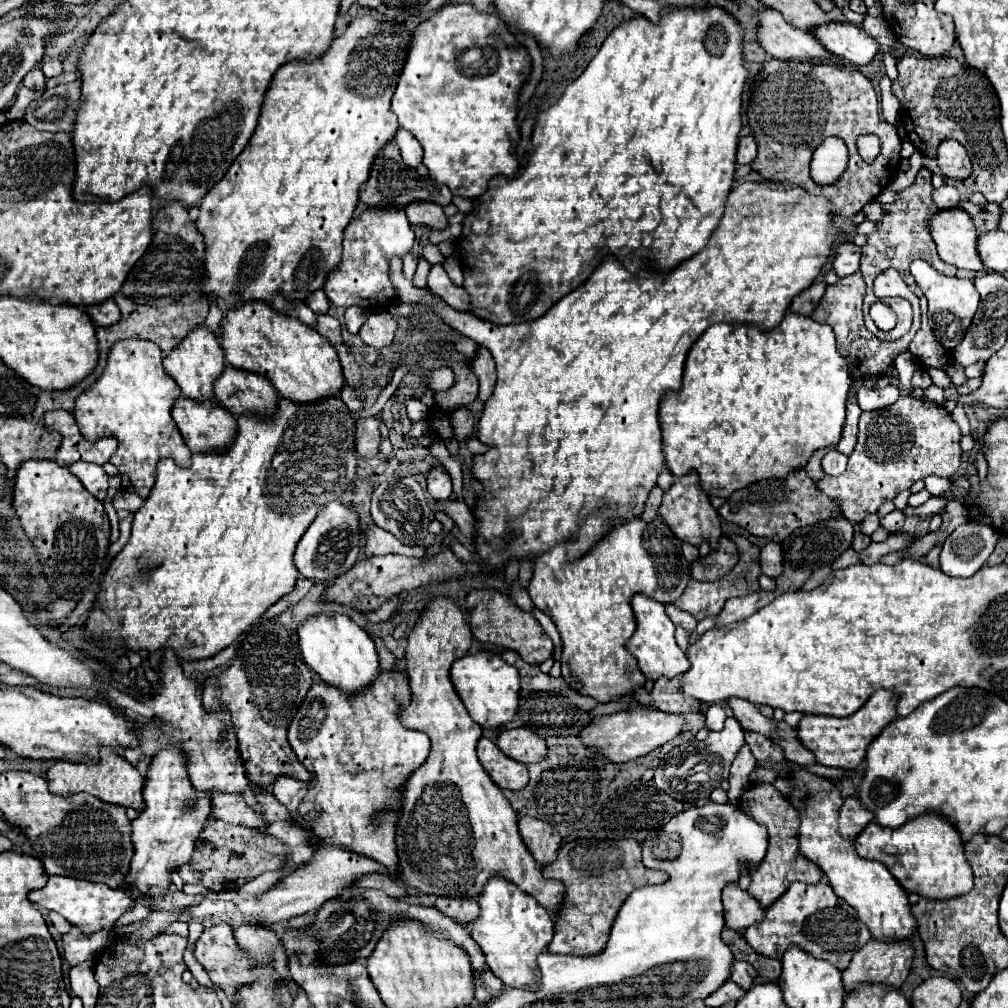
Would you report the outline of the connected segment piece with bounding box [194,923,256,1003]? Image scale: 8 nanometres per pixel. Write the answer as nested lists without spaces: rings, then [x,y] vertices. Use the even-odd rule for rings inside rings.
[[[218,923],[212,929],[204,929],[202,937],[196,943],[194,957],[202,963],[202,967],[208,971],[210,979],[226,993],[226,997],[232,1003],[236,1003],[240,987],[256,981],[256,975],[250,973],[250,969],[256,965],[256,961],[238,947],[238,943],[234,939],[234,931],[232,931],[232,927],[228,923]]]

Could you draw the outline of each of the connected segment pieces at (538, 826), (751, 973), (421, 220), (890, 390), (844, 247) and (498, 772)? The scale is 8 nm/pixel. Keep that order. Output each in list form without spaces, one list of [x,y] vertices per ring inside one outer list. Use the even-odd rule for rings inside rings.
[[[522,817],[518,821],[522,839],[526,843],[526,847],[530,849],[532,857],[536,859],[536,863],[550,865],[552,861],[556,861],[558,849],[562,845],[562,837],[560,833],[556,833],[556,829],[552,829],[550,825],[544,825],[544,821],[536,821],[532,817]]]
[[[734,961],[732,967],[732,981],[738,983],[742,989],[750,989],[754,985],[754,977],[756,977],[756,969],[752,965],[748,965],[746,961]]]
[[[410,201],[404,211],[412,225],[428,225],[430,229],[444,229],[448,225],[442,207],[432,201]]]
[[[854,381],[854,385],[858,387],[858,405],[862,411],[874,411],[874,409],[888,407],[900,397],[900,391],[896,385],[886,385],[876,391],[864,387],[862,381]]]
[[[842,243],[838,249],[836,249],[836,255],[834,255],[834,261],[832,261],[832,269],[838,277],[846,277],[846,275],[852,275],[860,269],[860,255],[862,255],[862,249],[854,243]]]
[[[482,737],[478,741],[478,759],[490,779],[500,787],[500,789],[512,789],[518,791],[528,785],[528,769],[526,765],[508,759],[494,741],[488,737]]]

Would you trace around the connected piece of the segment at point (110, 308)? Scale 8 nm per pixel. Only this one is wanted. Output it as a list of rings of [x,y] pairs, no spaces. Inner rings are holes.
[[[110,299],[110,301],[104,301],[104,303],[100,303],[100,305],[92,305],[92,307],[88,307],[86,311],[88,311],[88,315],[92,317],[92,321],[94,321],[96,325],[100,325],[100,327],[110,327],[110,325],[118,323],[120,317],[122,317],[118,305],[116,305],[112,299]]]

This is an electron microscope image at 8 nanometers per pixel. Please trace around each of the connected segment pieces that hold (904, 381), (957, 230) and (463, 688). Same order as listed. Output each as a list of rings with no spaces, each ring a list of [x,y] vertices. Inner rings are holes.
[[[904,351],[904,353],[900,353],[900,355],[894,359],[894,367],[896,367],[898,373],[900,373],[900,385],[902,385],[902,389],[904,389],[906,393],[910,393],[910,391],[912,391],[910,379],[912,379],[912,373],[918,369],[916,357],[914,357],[910,351]]]
[[[958,207],[944,209],[928,219],[928,227],[944,263],[954,265],[956,269],[984,271],[984,265],[976,253],[978,235],[972,217],[966,211]]]
[[[474,653],[466,655],[452,665],[452,681],[454,687],[466,705],[470,717],[486,731],[498,731],[502,725],[510,723],[518,711],[518,699],[520,699],[520,677],[516,673],[516,667],[502,661],[496,653]]]

